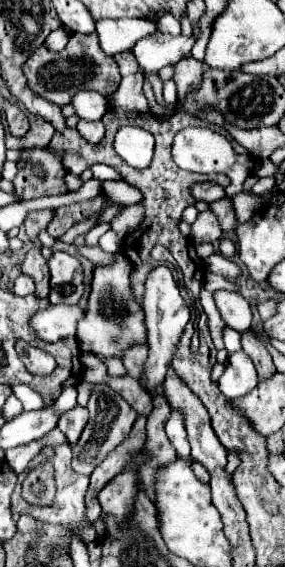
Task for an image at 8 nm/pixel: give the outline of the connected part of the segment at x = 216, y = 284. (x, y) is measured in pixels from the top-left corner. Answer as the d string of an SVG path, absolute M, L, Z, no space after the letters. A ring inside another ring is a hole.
M210 272L205 274L204 288L211 293L214 293L219 289L225 289L227 291L235 292L238 291L238 287L234 282L228 281L222 276Z

